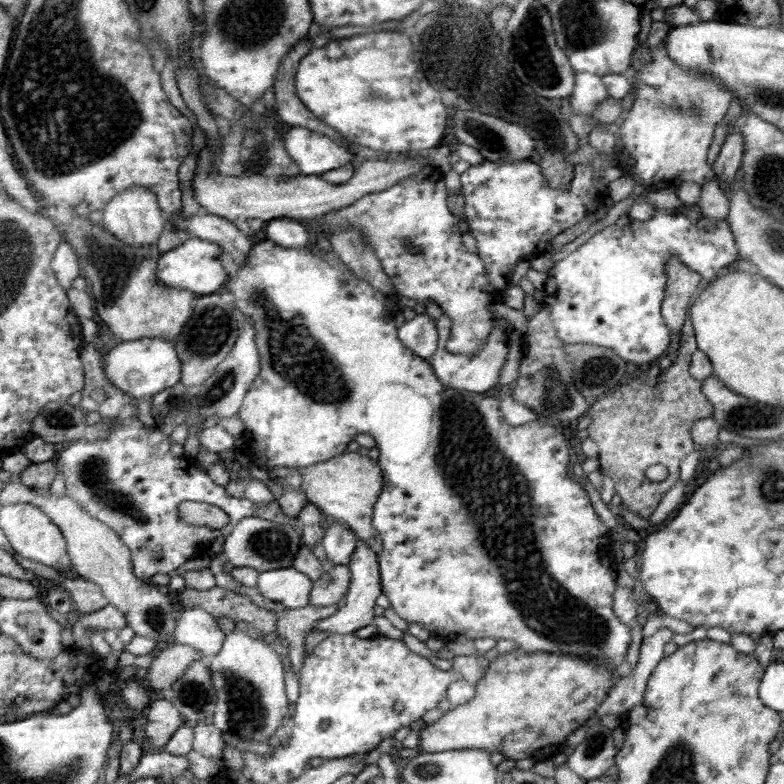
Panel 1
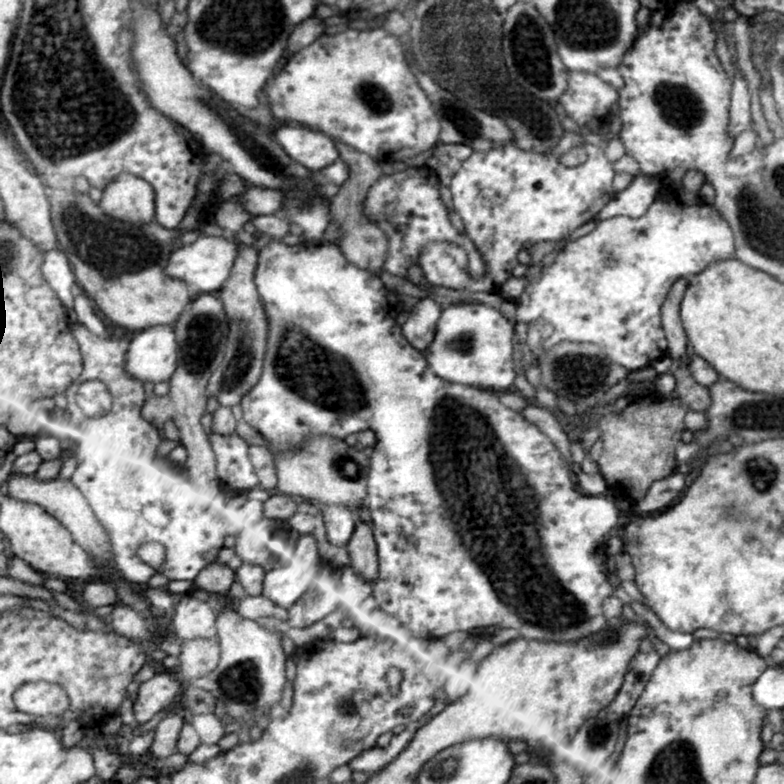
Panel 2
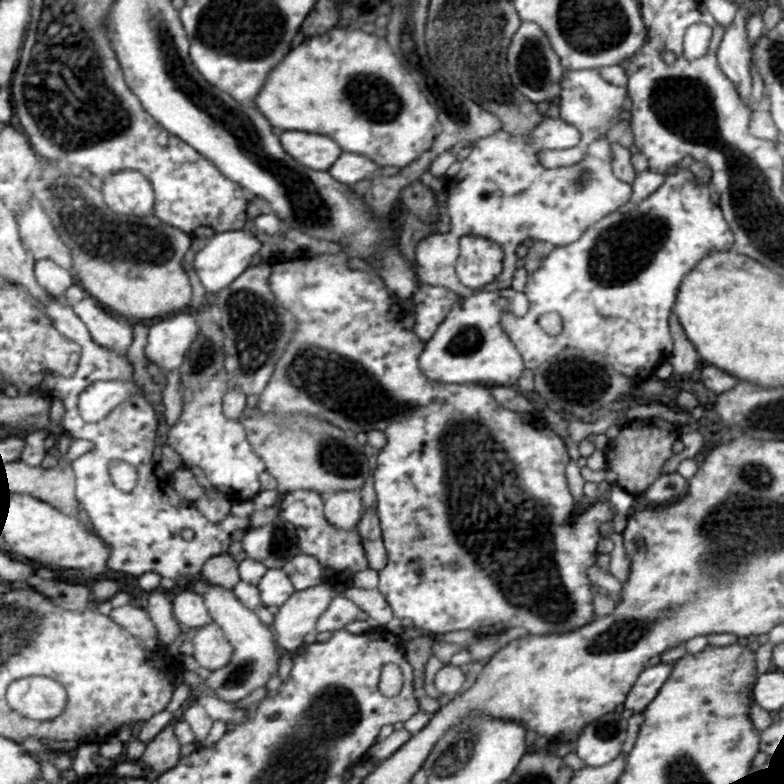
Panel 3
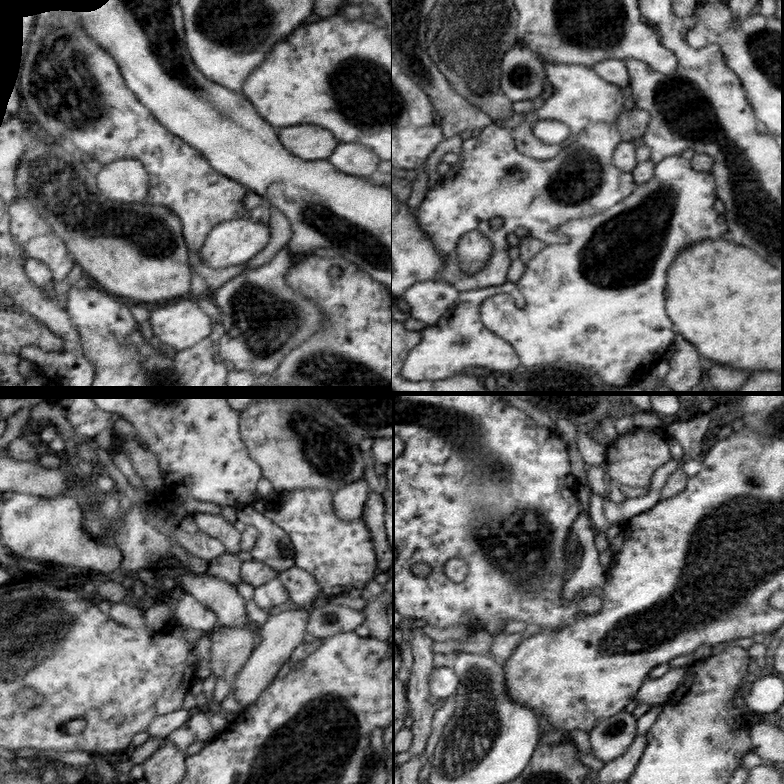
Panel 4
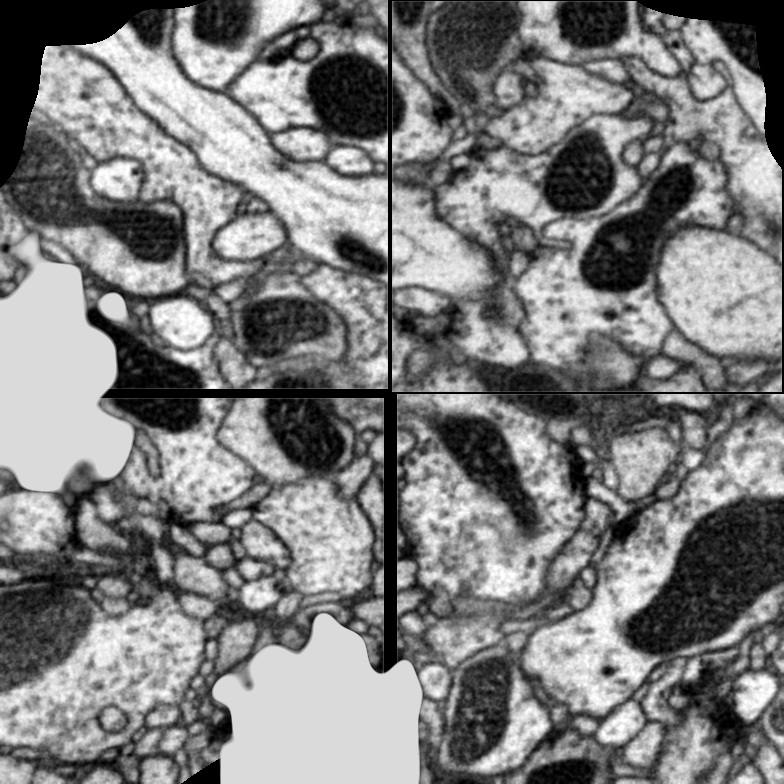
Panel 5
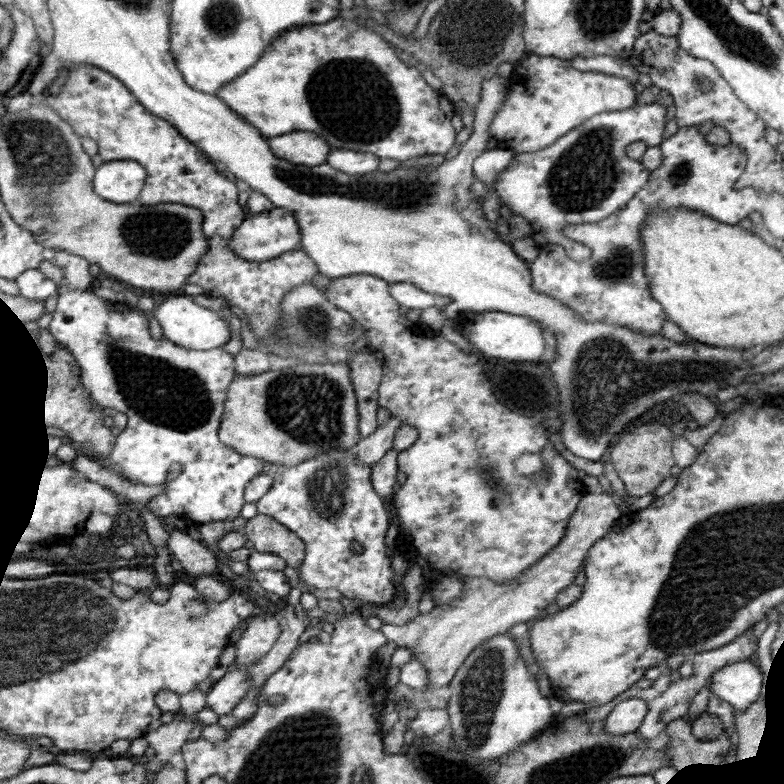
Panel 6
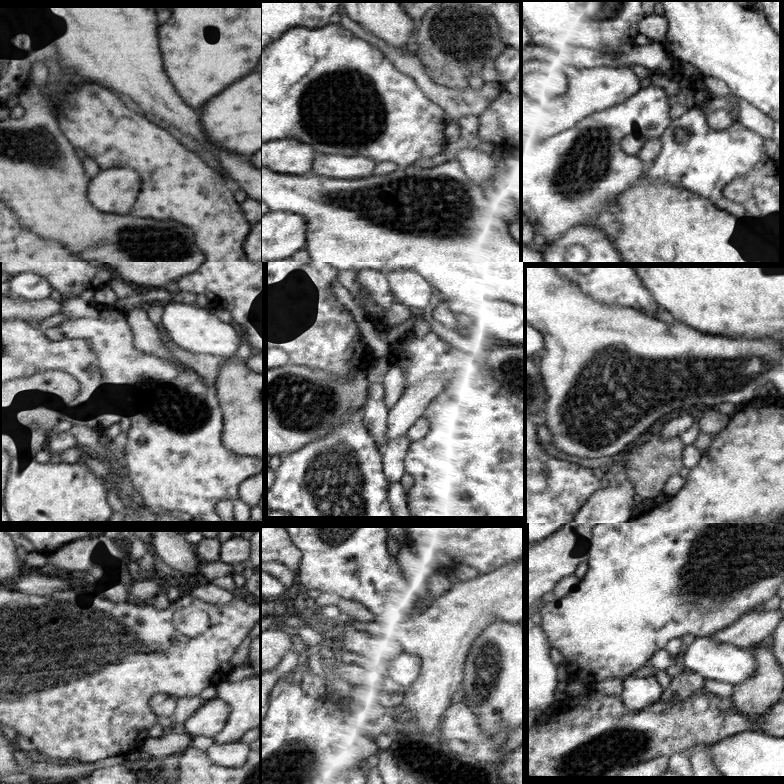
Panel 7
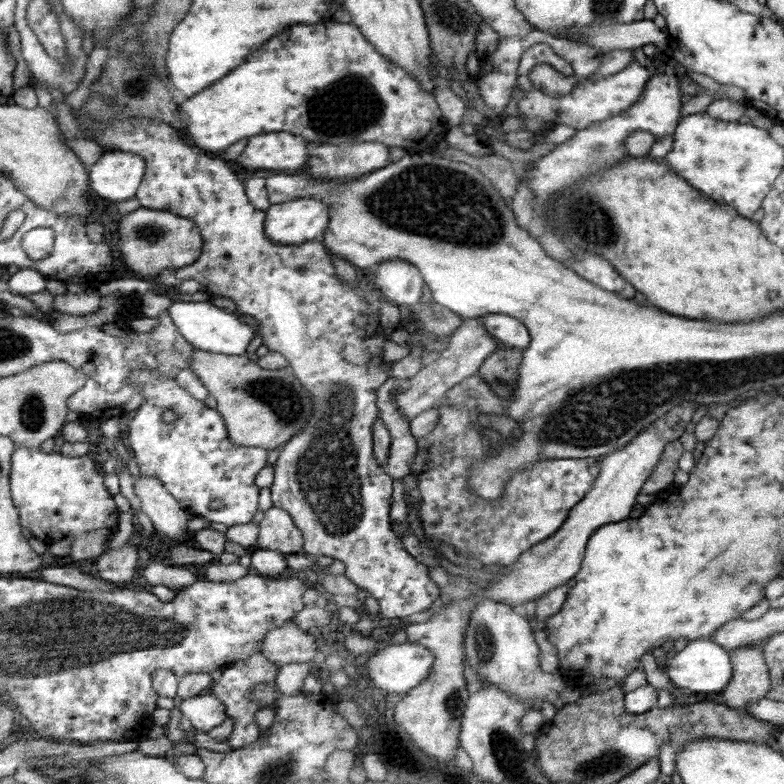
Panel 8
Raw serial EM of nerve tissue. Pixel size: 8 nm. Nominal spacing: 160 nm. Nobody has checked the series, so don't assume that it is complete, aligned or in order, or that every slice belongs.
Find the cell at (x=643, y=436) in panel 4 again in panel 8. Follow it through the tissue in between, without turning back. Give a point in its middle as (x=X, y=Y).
(x=662, y=475)

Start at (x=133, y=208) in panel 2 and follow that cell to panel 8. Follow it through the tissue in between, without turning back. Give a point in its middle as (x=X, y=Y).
(x=117, y=176)

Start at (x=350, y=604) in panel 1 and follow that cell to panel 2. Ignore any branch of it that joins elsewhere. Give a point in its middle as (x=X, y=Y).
(x=364, y=559)

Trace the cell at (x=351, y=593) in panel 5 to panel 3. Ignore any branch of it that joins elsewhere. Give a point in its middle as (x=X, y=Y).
(x=342, y=551)

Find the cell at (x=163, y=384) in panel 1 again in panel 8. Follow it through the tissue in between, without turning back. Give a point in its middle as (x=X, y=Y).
(x=209, y=330)

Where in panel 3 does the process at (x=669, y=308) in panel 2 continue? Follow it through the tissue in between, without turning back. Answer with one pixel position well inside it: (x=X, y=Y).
(x=685, y=359)

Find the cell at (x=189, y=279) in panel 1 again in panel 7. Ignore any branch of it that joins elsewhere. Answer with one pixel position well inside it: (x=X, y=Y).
(x=274, y=237)

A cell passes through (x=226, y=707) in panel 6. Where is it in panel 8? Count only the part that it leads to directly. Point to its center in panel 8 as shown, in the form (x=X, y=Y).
(x=205, y=712)

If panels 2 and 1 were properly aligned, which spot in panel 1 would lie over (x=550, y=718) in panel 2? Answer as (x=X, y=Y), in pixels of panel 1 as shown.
(x=554, y=718)

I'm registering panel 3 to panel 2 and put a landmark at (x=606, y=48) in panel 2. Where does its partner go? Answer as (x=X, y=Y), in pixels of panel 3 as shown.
(x=609, y=50)

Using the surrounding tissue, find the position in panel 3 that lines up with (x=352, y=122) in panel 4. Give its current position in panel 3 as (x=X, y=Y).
(x=353, y=129)

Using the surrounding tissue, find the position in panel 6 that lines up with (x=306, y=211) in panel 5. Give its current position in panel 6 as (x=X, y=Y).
(x=311, y=215)

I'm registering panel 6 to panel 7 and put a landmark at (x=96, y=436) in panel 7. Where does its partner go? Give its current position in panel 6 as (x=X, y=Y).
(x=96, y=433)

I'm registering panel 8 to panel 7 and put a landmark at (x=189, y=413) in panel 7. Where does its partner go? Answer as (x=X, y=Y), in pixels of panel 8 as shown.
(x=189, y=410)

